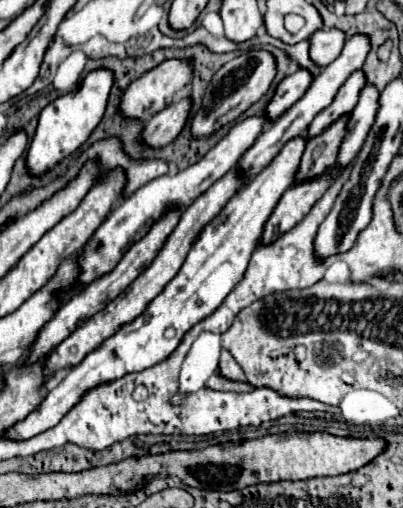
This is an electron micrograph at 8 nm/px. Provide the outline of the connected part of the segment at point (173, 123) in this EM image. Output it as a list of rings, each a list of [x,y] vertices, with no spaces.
[[[186,96],[186,98],[170,104],[168,108],[164,108],[156,116],[152,116],[146,122],[146,128],[142,134],[144,142],[148,142],[152,148],[162,148],[162,146],[170,144],[172,140],[176,140],[176,136],[184,130],[186,122],[188,122],[190,106],[192,106],[192,98]]]

